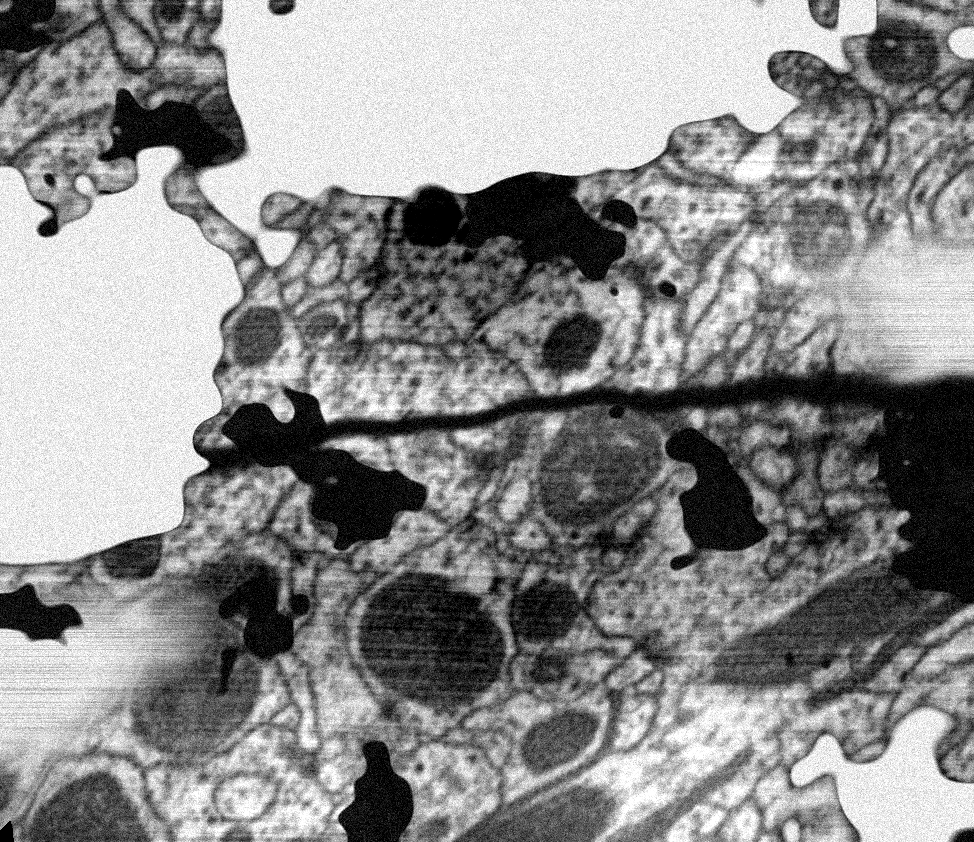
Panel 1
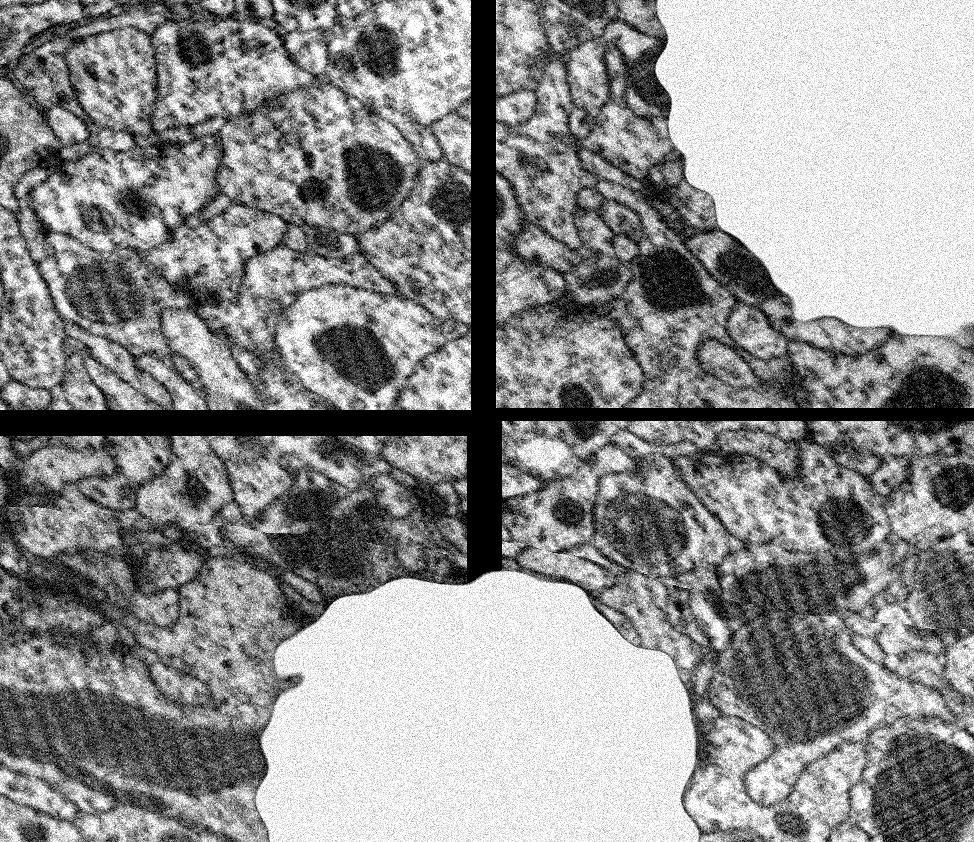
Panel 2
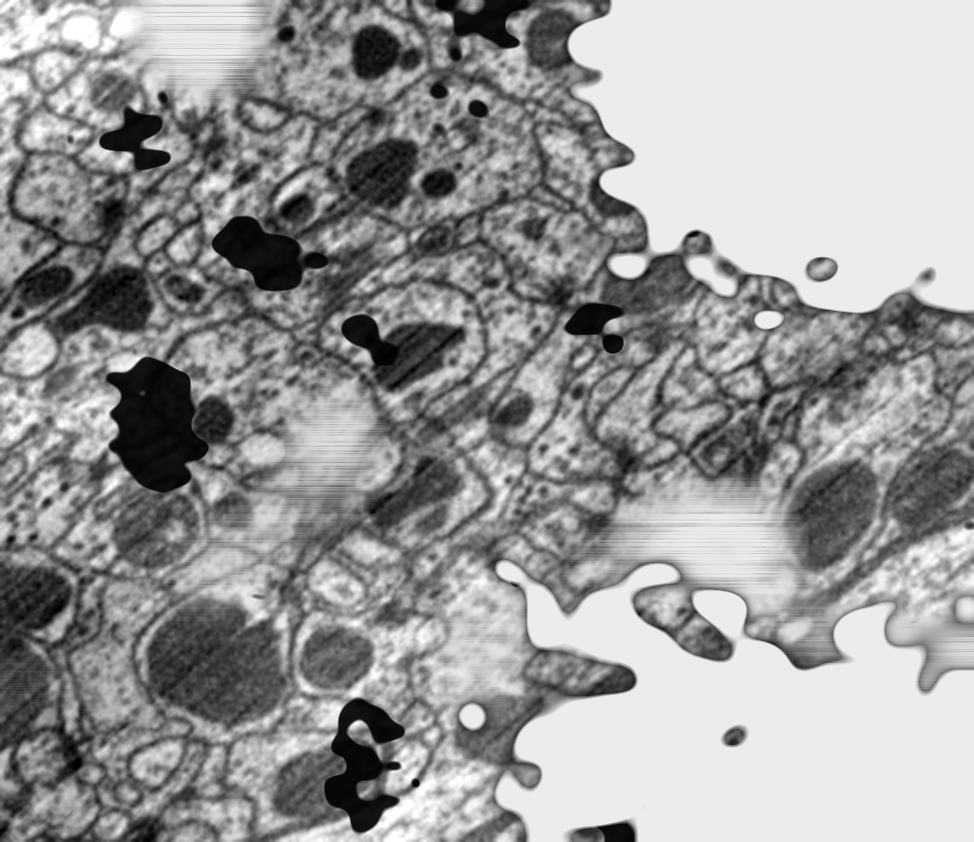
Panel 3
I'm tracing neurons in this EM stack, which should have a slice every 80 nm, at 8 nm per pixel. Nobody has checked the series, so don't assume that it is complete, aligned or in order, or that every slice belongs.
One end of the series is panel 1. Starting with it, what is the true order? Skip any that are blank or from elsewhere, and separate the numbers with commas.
1, 2, 3

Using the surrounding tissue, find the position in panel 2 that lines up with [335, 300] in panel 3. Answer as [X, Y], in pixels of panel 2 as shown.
[426, 298]

